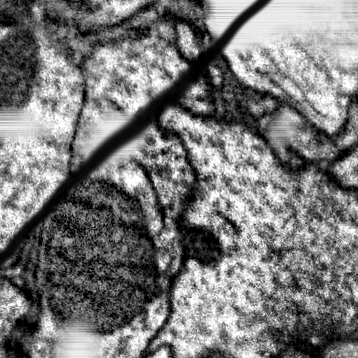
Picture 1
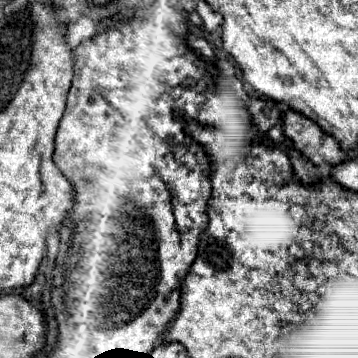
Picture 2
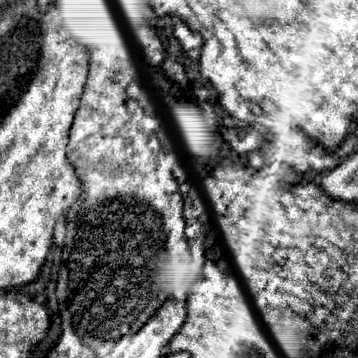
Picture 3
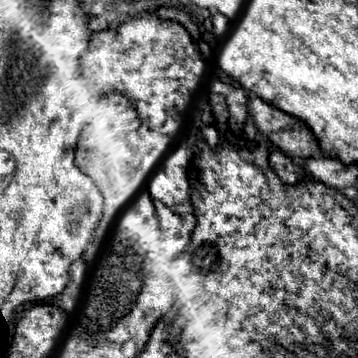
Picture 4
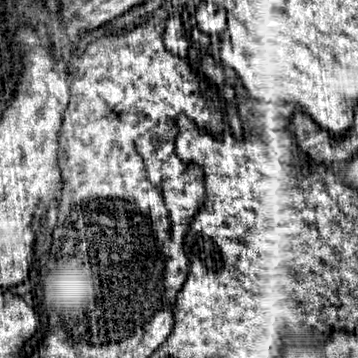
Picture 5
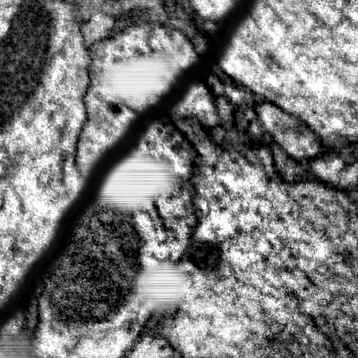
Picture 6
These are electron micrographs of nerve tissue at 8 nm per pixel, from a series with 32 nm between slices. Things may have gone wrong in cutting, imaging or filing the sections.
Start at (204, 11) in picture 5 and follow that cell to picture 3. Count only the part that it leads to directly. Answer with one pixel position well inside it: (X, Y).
(192, 40)

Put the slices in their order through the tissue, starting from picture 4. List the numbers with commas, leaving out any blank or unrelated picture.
4, 6, 2, 3, 1, 5

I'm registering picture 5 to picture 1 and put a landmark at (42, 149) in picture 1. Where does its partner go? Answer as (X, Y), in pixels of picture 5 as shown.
(30, 143)

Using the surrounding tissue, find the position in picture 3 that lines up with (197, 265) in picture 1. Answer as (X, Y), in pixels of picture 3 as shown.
(214, 271)

